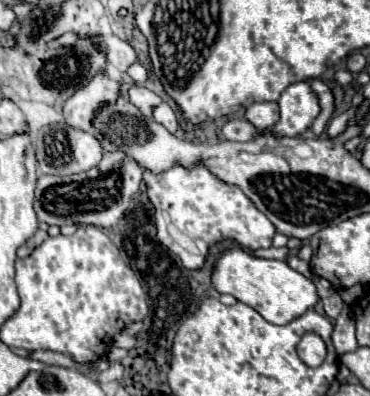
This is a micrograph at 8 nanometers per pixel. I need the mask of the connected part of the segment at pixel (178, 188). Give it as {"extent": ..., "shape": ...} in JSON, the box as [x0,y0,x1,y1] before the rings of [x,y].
{"extent":[144,162,276,270],"shape":[[[202,162],[192,168],[172,166],[166,172],[144,172],[148,186],[148,198],[154,206],[156,238],[178,258],[186,270],[202,270],[210,252],[210,246],[222,240],[234,240],[244,250],[270,248],[276,228],[262,214],[254,202],[238,188],[216,178]]]}

